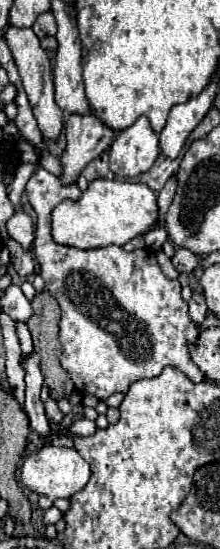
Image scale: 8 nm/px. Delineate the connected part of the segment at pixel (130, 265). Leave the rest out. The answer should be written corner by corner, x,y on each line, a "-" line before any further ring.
38,169
28,185
26,195
30,205
34,207
38,215
36,223
36,239
34,239
34,257
40,265
40,275
46,281
46,287
50,295
56,297
62,319
60,319
60,343
62,343
62,367
74,381
76,389
80,393
94,395
98,399
108,399
112,393
126,393
128,385
138,379
146,377
158,377
166,365
174,365
184,375
188,375
190,381
200,383
204,375
200,369
192,363
188,343
194,343
198,337
198,325
188,315
188,303
180,297
180,283
174,279
168,279
158,261
154,251
150,249
134,249
132,253
124,251
118,245
108,245
102,249
74,249
56,245
50,235
50,209
58,205
58,201
70,197
78,197
80,189
78,185
64,185
58,177
48,173
46,169

